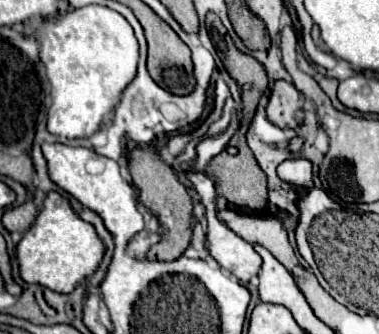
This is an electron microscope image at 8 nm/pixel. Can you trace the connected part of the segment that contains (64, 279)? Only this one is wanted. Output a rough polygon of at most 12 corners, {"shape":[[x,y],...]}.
{"shape":[[55,191],[17,243],[29,285],[69,293],[103,243]]}

